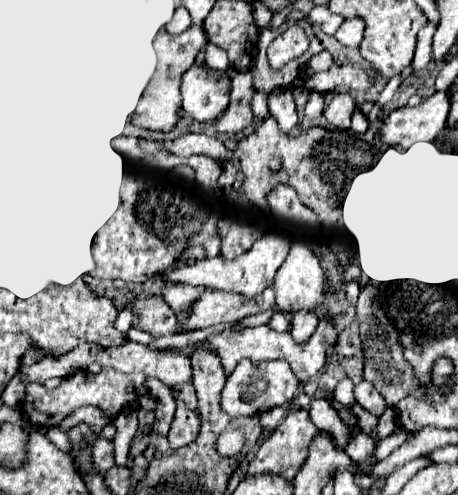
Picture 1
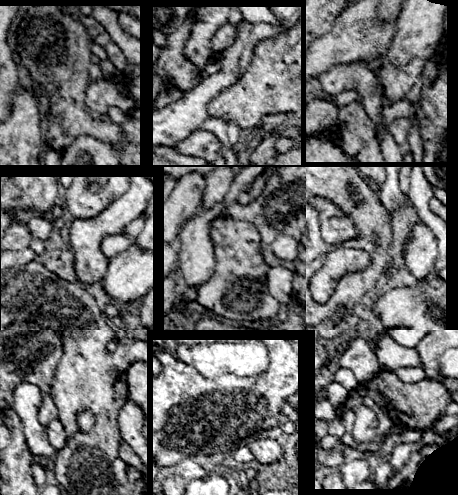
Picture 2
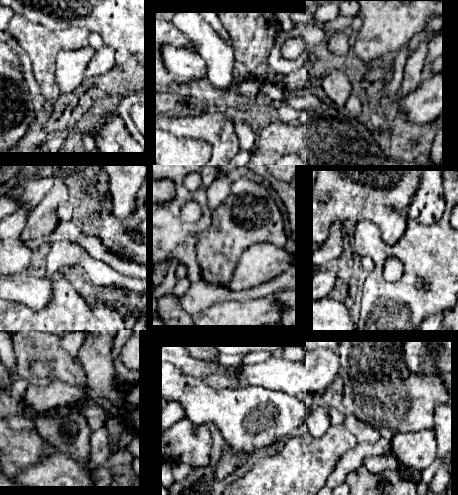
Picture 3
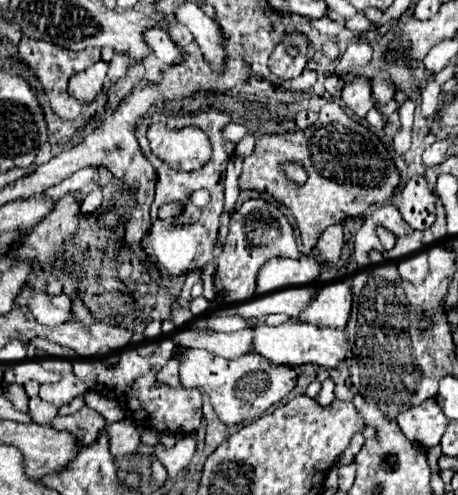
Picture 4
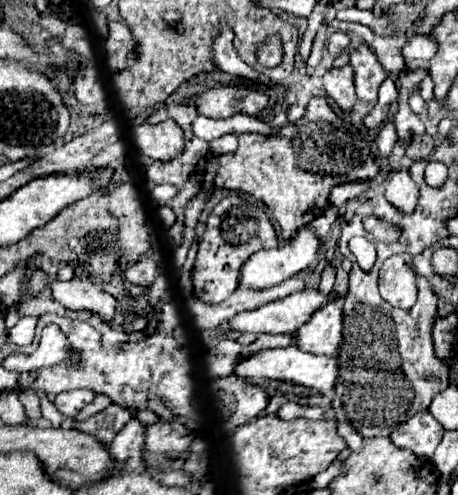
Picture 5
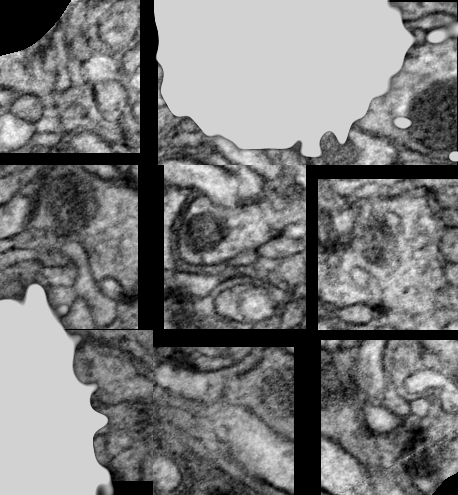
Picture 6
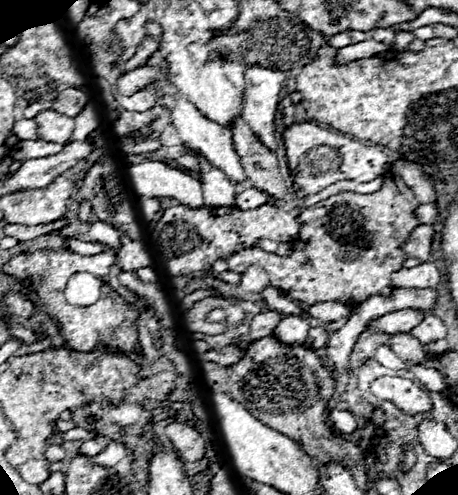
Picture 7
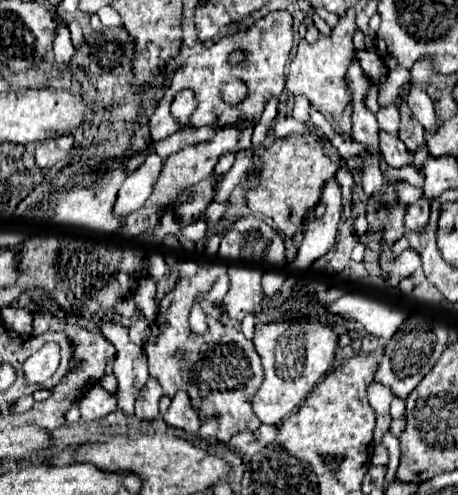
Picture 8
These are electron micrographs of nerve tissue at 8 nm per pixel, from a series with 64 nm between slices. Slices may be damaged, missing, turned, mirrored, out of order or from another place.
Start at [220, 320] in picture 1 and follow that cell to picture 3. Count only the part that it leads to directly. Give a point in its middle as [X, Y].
[253, 314]

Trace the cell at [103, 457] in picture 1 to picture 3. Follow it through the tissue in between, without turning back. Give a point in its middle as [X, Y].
[101, 444]

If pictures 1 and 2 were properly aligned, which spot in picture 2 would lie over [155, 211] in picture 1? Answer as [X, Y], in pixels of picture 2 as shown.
[302, 193]

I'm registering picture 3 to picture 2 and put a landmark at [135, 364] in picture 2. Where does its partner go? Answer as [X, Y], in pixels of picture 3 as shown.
[382, 247]

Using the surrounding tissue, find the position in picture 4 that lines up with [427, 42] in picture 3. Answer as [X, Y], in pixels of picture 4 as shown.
[446, 55]

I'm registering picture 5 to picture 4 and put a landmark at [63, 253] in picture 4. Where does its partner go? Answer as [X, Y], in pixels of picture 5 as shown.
[80, 235]

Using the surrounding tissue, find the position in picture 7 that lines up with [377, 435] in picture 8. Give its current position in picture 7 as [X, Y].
[369, 50]

